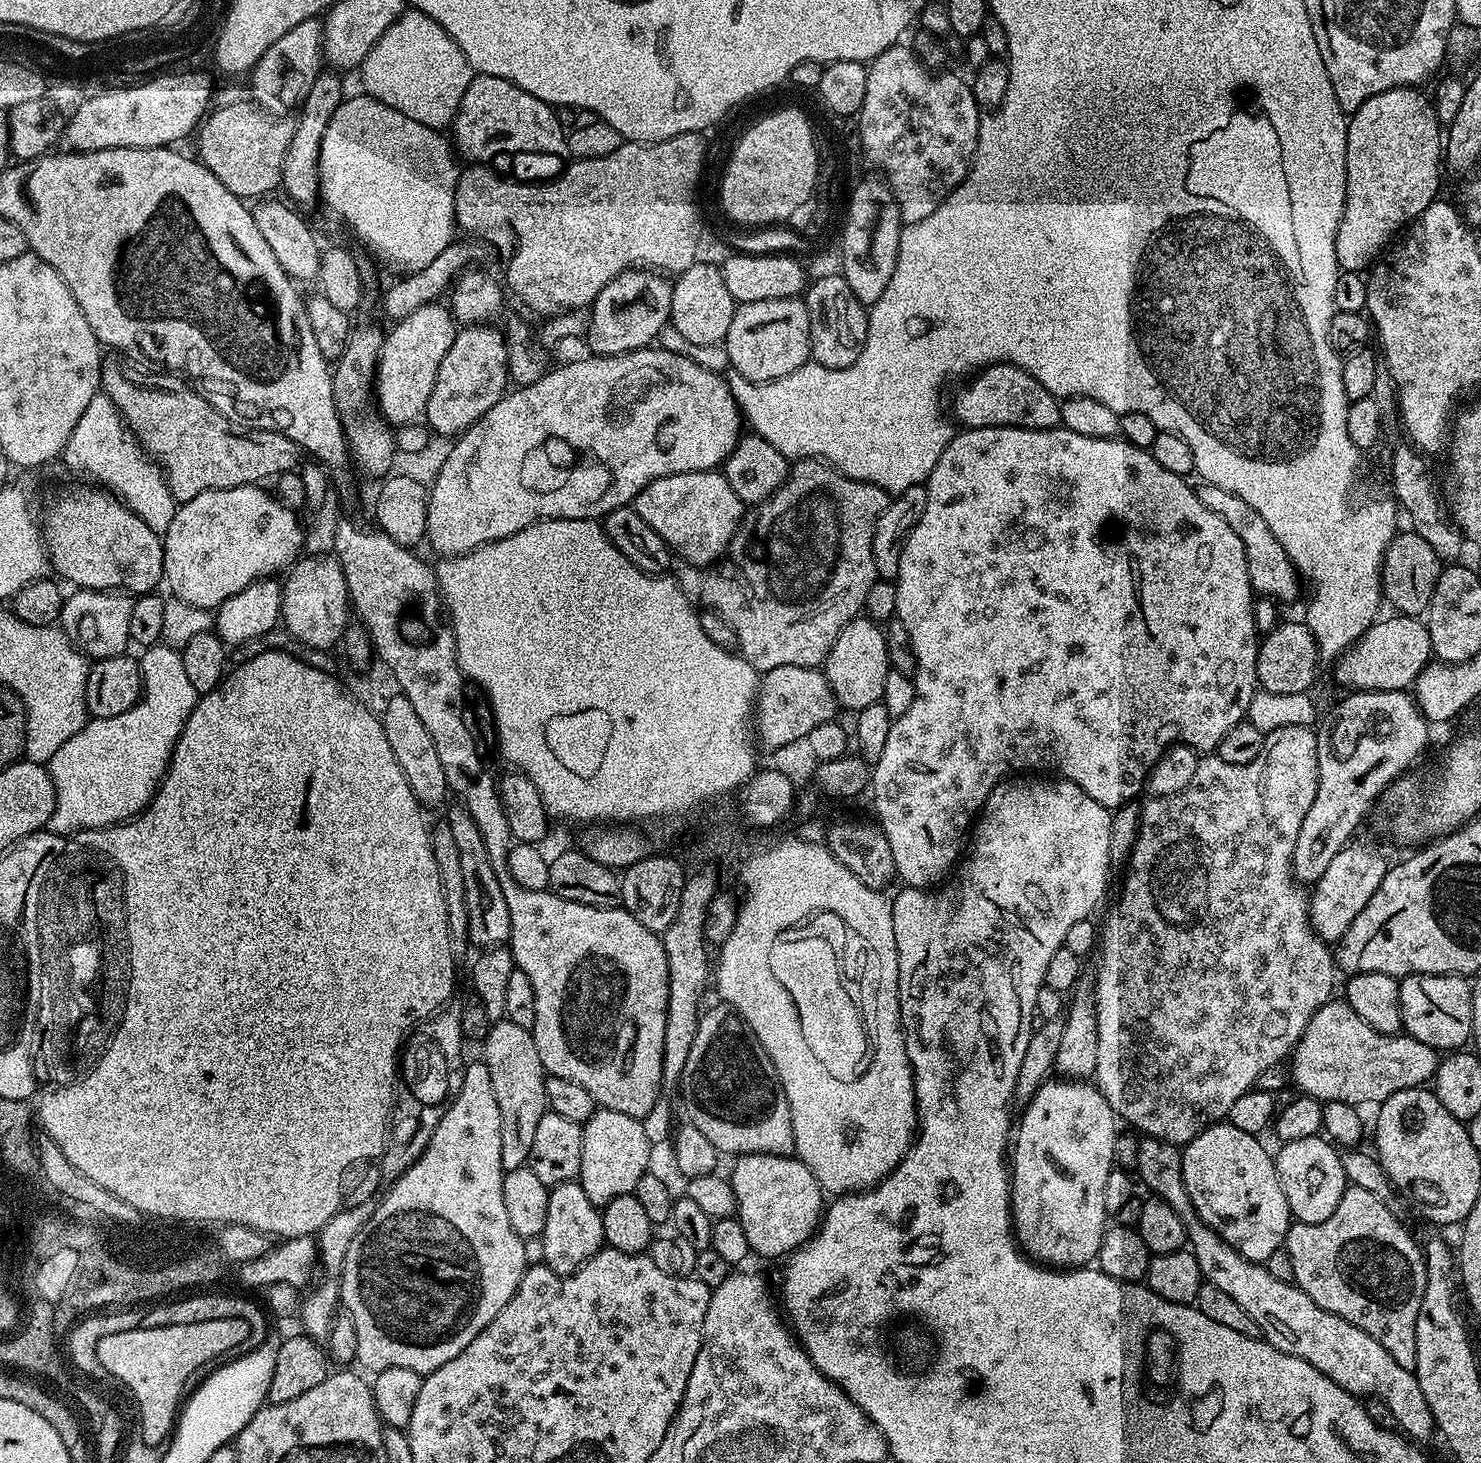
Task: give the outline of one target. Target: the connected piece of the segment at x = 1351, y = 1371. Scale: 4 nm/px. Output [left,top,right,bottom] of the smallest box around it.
[1135,1138,1436,1442]

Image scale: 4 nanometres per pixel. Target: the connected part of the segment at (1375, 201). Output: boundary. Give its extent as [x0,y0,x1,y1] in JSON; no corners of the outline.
[1336,87,1442,273]

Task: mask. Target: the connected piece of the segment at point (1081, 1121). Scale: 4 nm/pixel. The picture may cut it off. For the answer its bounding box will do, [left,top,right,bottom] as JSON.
[1010,1078,1118,1270]

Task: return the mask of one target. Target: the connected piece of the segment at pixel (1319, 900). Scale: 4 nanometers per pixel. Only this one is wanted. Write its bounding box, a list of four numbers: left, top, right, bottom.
[1308,839,1390,942]

